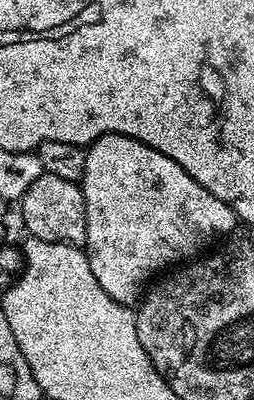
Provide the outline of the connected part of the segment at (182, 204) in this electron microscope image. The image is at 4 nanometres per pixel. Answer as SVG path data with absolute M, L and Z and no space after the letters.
M116 133L102 135L95 143L89 144L85 152L84 173L80 180L86 202L84 250L96 281L100 281L100 289L104 289L104 293L108 293L112 301L137 304L155 276L181 264L181 259L192 258L197 251L204 250L217 235L226 237L235 230L236 216L233 207L220 201L220 197L208 193L204 185L188 177L188 173L184 173L184 169L180 169L180 165L176 165L172 157L164 157L164 153L156 153L156 149L148 145Z

